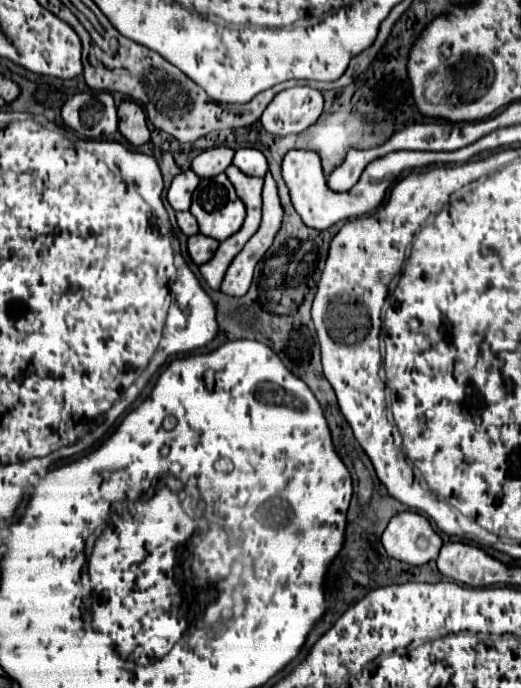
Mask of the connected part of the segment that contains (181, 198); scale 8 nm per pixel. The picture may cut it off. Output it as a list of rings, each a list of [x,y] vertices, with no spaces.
[[[187,169],[183,173],[179,173],[169,191],[167,191],[167,201],[169,205],[175,209],[175,211],[189,211],[189,205],[191,205],[191,195],[195,191],[195,187],[199,185],[199,177]]]

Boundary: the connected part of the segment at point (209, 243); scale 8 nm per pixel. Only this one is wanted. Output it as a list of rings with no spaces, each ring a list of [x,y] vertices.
[[[201,233],[189,237],[189,241],[187,241],[187,251],[189,251],[189,257],[191,257],[191,261],[193,261],[195,265],[207,263],[207,261],[215,255],[217,247],[219,247],[219,243],[217,243],[215,239],[205,237],[205,235],[201,235]]]

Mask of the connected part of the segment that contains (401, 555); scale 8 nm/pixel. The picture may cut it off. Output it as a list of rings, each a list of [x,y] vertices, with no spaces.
[[[403,511],[389,521],[383,533],[383,547],[389,557],[419,567],[437,559],[443,541],[423,515]]]

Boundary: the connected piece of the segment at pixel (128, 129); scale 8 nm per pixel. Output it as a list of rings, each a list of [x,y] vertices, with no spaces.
[[[123,101],[119,105],[119,133],[133,145],[141,147],[151,141],[151,133],[145,121],[143,109],[133,101]]]

